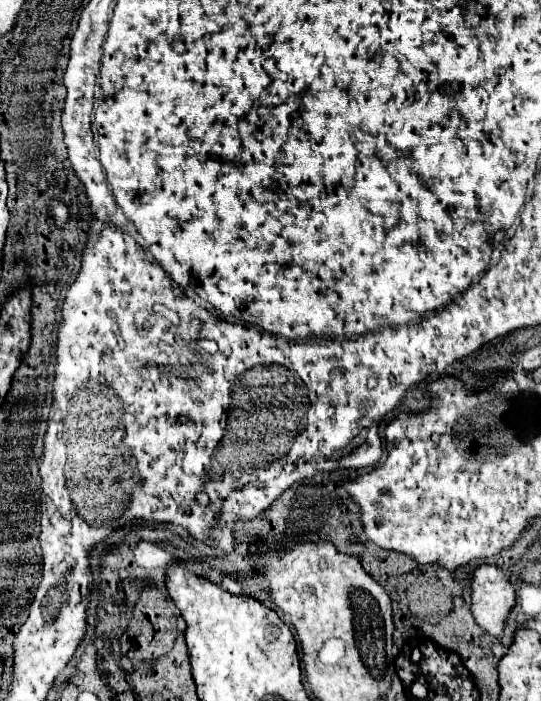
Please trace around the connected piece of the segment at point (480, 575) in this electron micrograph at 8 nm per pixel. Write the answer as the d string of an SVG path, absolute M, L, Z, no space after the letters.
M480 565L472 573L470 613L490 635L500 637L516 595L508 577L496 565Z

